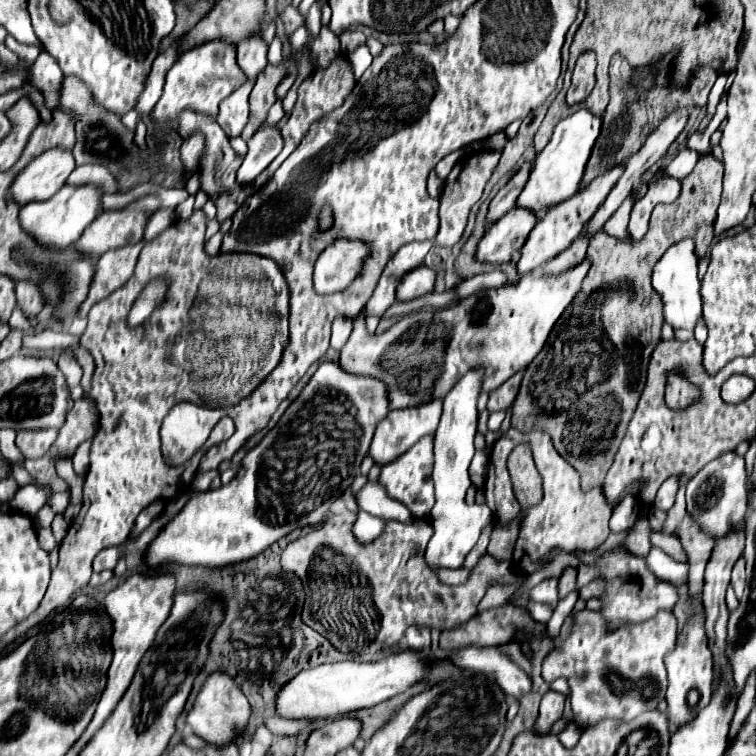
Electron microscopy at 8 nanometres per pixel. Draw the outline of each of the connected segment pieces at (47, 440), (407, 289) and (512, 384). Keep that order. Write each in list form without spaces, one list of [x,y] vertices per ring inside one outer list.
[[[19,430],[17,448],[25,458],[41,458],[49,452],[57,438],[55,430]]]
[[[417,266],[415,270],[411,270],[403,276],[403,280],[397,286],[395,298],[399,302],[409,302],[409,300],[429,294],[433,290],[433,286],[435,286],[435,272],[427,266]]]
[[[517,372],[517,374],[511,376],[507,382],[503,382],[499,388],[495,388],[495,390],[489,394],[487,410],[489,410],[489,412],[497,412],[497,410],[507,410],[507,408],[511,408],[515,396],[517,396],[521,378],[523,378],[523,372]]]

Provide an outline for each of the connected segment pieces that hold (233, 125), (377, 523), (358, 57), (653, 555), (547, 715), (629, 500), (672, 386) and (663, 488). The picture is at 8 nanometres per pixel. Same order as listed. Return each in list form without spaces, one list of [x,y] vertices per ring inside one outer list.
[[[247,80],[243,86],[239,86],[239,90],[235,90],[233,94],[229,94],[221,106],[219,106],[219,116],[217,122],[221,124],[221,128],[225,130],[225,134],[229,138],[235,138],[241,134],[241,130],[247,124],[249,118],[249,94],[255,82]]]
[[[359,512],[357,520],[353,524],[353,536],[359,544],[367,544],[367,542],[375,540],[385,530],[385,524],[387,524],[385,518],[371,516],[369,512]]]
[[[365,44],[359,46],[355,52],[351,52],[347,58],[349,58],[349,62],[353,64],[355,78],[359,78],[359,76],[371,66],[371,62],[373,62],[373,56],[371,56],[371,52],[369,52],[369,48],[367,48]]]
[[[651,548],[647,554],[647,568],[661,580],[669,580],[675,586],[685,586],[687,576],[689,576],[689,564],[687,562],[677,562],[669,554],[665,554],[661,548]]]
[[[549,690],[549,692],[543,696],[543,700],[541,700],[541,708],[539,708],[539,718],[537,718],[535,730],[543,732],[543,734],[549,732],[551,724],[563,716],[565,700],[567,700],[567,698],[565,698],[561,692]]]
[[[627,496],[613,508],[609,521],[609,527],[612,532],[621,532],[625,528],[631,528],[637,520],[639,512],[639,502],[633,496]]]
[[[673,372],[669,382],[667,382],[667,392],[665,392],[667,406],[683,408],[683,406],[687,406],[691,402],[691,398],[695,398],[695,388],[689,386],[689,382],[685,380],[683,374]]]
[[[669,476],[657,490],[655,496],[655,506],[665,506],[665,511],[668,511],[673,502],[675,502],[675,490],[679,486],[679,478],[677,476]]]

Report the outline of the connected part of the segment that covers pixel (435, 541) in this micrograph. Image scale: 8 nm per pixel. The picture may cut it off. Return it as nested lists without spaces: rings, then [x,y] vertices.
[[[471,372],[471,374],[465,374],[443,400],[443,416],[435,432],[435,470],[433,470],[435,506],[429,514],[433,536],[425,552],[427,564],[431,568],[437,568],[437,566],[461,568],[465,556],[476,545],[483,528],[493,522],[493,514],[486,504],[468,505],[465,502],[465,492],[471,486],[467,468],[475,454],[473,438],[477,432],[479,390],[481,390],[481,372]]]

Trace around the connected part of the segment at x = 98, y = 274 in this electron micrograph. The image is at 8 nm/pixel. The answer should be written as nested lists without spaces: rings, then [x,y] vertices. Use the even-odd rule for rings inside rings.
[[[137,242],[137,244],[125,246],[125,248],[105,252],[101,258],[97,258],[95,274],[89,284],[87,298],[81,302],[81,306],[77,310],[79,316],[85,318],[97,300],[103,300],[105,296],[115,292],[119,286],[123,286],[125,280],[129,280],[129,276],[133,274],[133,268],[137,264],[137,256],[139,256],[141,248],[143,248],[143,242]]]

